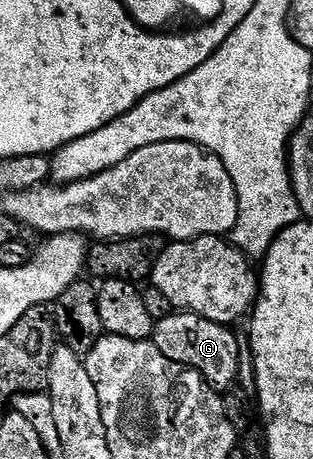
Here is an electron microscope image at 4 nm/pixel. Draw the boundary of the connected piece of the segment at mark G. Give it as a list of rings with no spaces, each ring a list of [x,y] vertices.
[[[174,311],[167,318],[156,321],[153,343],[165,359],[181,363],[186,369],[197,371],[216,391],[226,391],[239,380],[239,351],[241,342],[235,338],[234,328],[213,323],[196,313]]]

